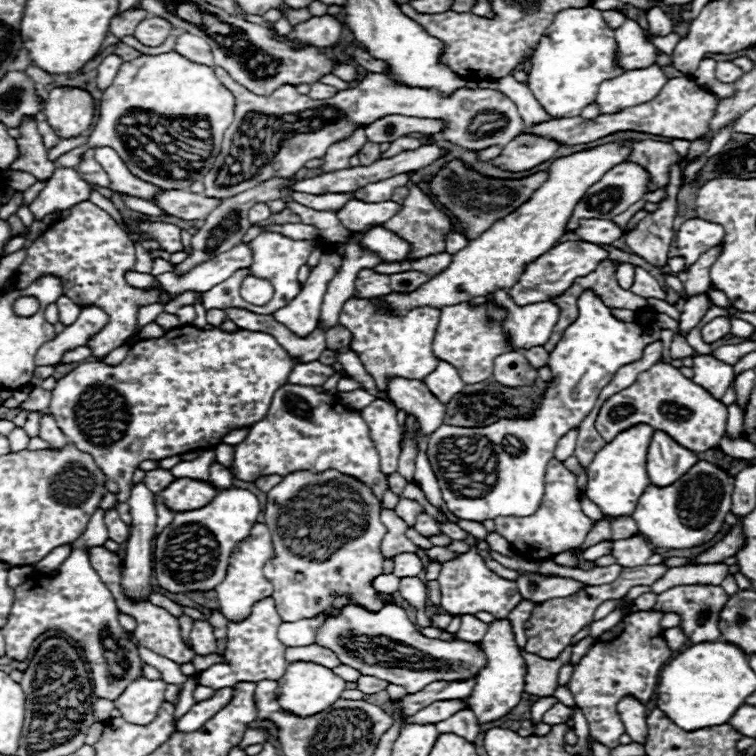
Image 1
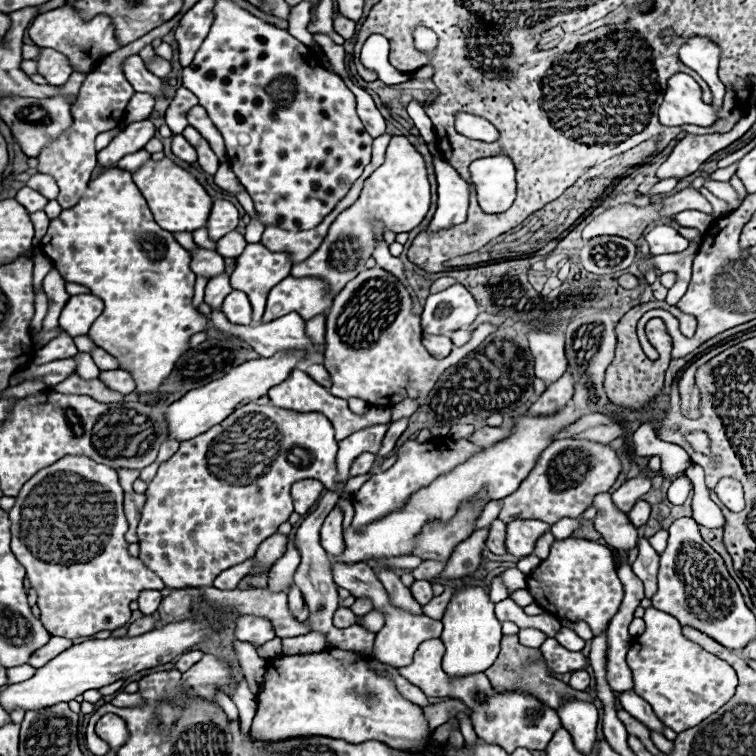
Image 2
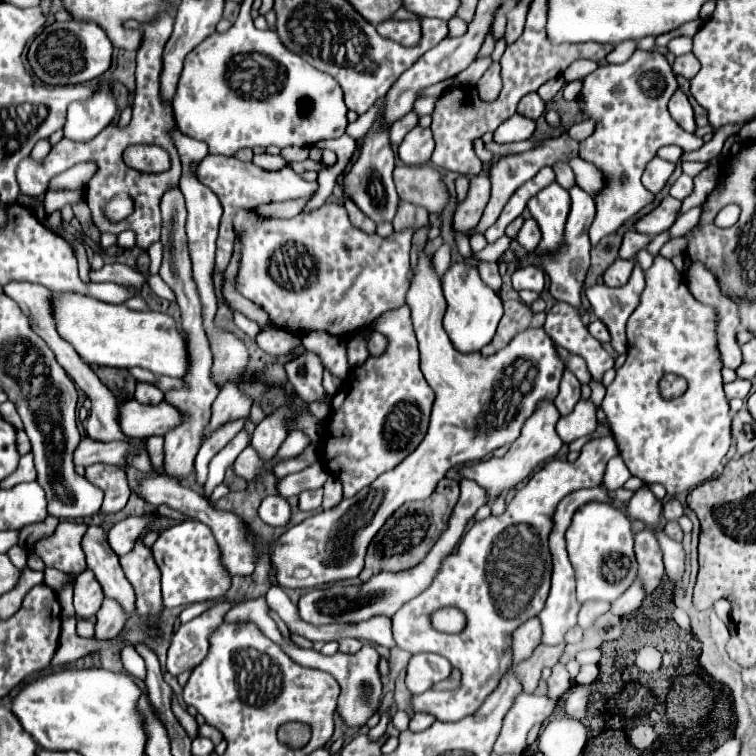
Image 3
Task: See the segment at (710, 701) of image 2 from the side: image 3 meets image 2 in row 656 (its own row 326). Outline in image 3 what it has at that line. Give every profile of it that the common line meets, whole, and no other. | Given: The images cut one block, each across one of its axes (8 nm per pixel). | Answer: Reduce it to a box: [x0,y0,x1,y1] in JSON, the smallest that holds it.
[602,254,732,496]

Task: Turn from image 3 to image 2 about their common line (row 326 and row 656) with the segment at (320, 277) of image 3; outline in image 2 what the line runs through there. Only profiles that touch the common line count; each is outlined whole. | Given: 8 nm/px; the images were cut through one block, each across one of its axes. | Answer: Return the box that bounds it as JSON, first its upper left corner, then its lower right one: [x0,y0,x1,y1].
[250,650,428,750]

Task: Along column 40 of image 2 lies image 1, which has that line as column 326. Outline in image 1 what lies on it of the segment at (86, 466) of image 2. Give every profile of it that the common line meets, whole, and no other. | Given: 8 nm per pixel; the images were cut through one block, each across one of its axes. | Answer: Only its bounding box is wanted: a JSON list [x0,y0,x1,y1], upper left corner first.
[264,470,386,622]

